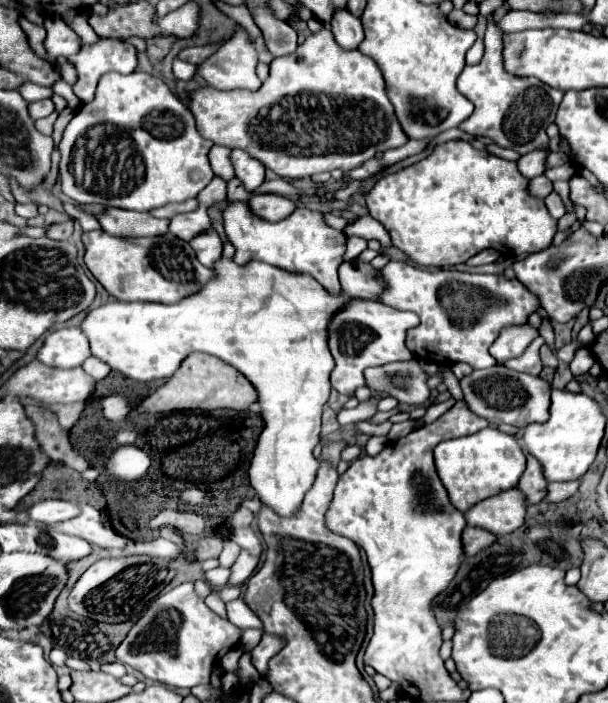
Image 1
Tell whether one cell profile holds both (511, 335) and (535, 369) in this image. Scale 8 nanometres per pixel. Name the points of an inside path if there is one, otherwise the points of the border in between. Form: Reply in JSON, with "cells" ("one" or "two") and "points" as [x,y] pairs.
{"cells":"two","points":[[503,365],[503,363],[506,362],[506,360],[521,356],[526,351],[526,348],[528,348],[528,346],[539,335]]}

